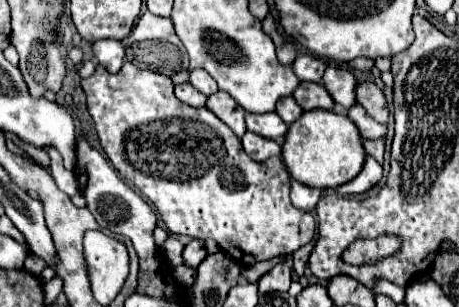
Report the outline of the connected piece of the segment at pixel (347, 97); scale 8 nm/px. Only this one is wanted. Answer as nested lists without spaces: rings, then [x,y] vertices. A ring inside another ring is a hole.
[[[329,65],[325,71],[325,77],[323,77],[323,85],[327,87],[327,91],[333,97],[333,101],[337,103],[337,107],[347,111],[349,107],[355,105],[357,79],[351,69]]]

